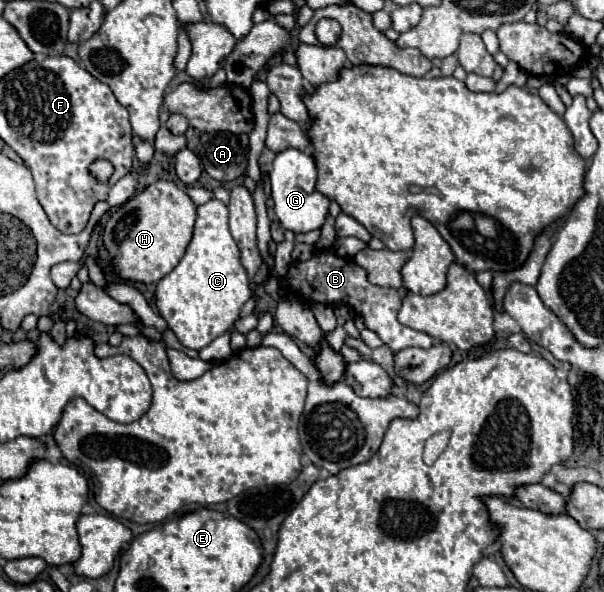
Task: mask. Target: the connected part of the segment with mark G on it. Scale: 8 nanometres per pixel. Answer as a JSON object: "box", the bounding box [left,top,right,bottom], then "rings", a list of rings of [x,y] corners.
{"box":[270,148,330,232],"rings":[[[288,148],[276,154],[272,172],[270,172],[270,184],[272,184],[272,200],[274,200],[274,212],[282,224],[282,228],[292,232],[310,232],[324,224],[328,216],[328,204],[330,200],[316,190],[316,164],[314,158],[306,152],[300,152],[296,148]]]}

